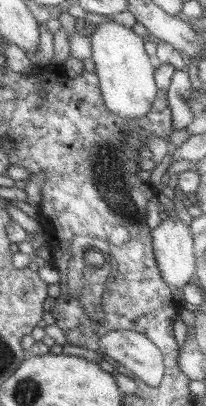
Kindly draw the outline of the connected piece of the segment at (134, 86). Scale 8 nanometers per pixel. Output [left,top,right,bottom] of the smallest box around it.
[90,20,157,120]

